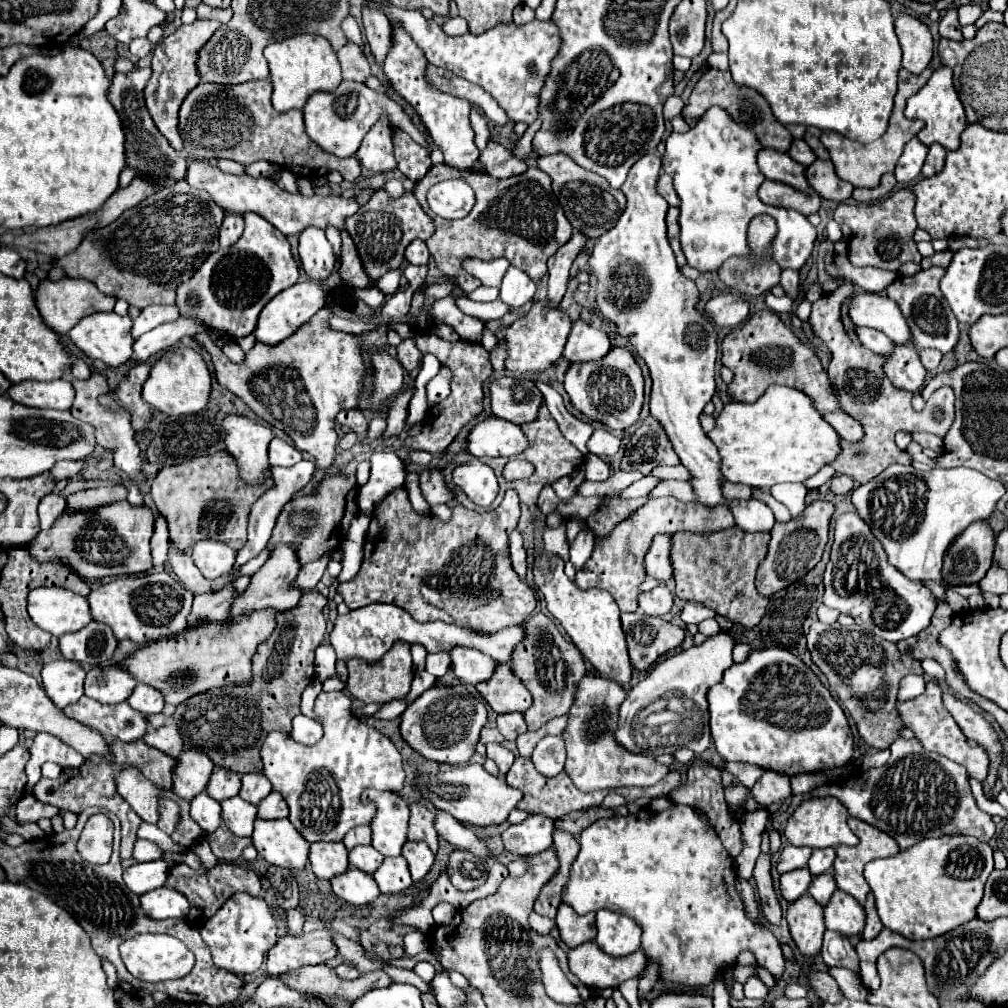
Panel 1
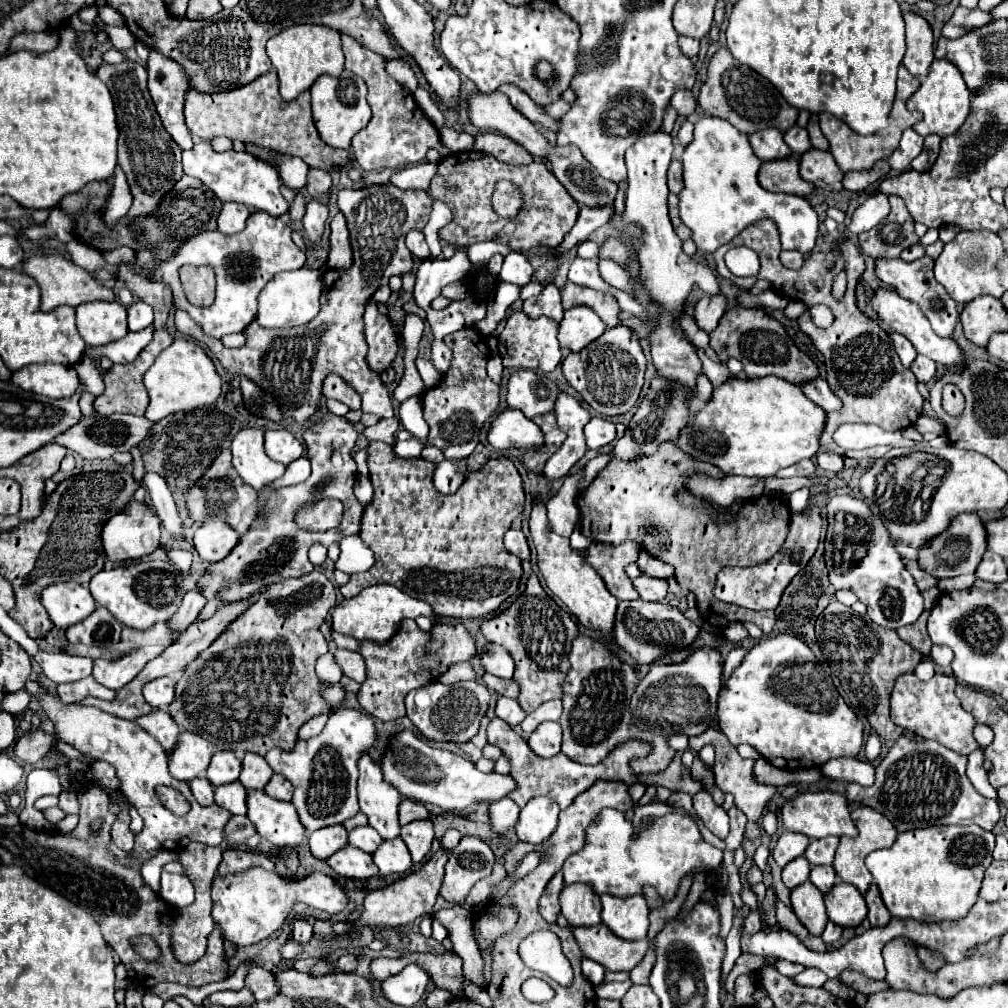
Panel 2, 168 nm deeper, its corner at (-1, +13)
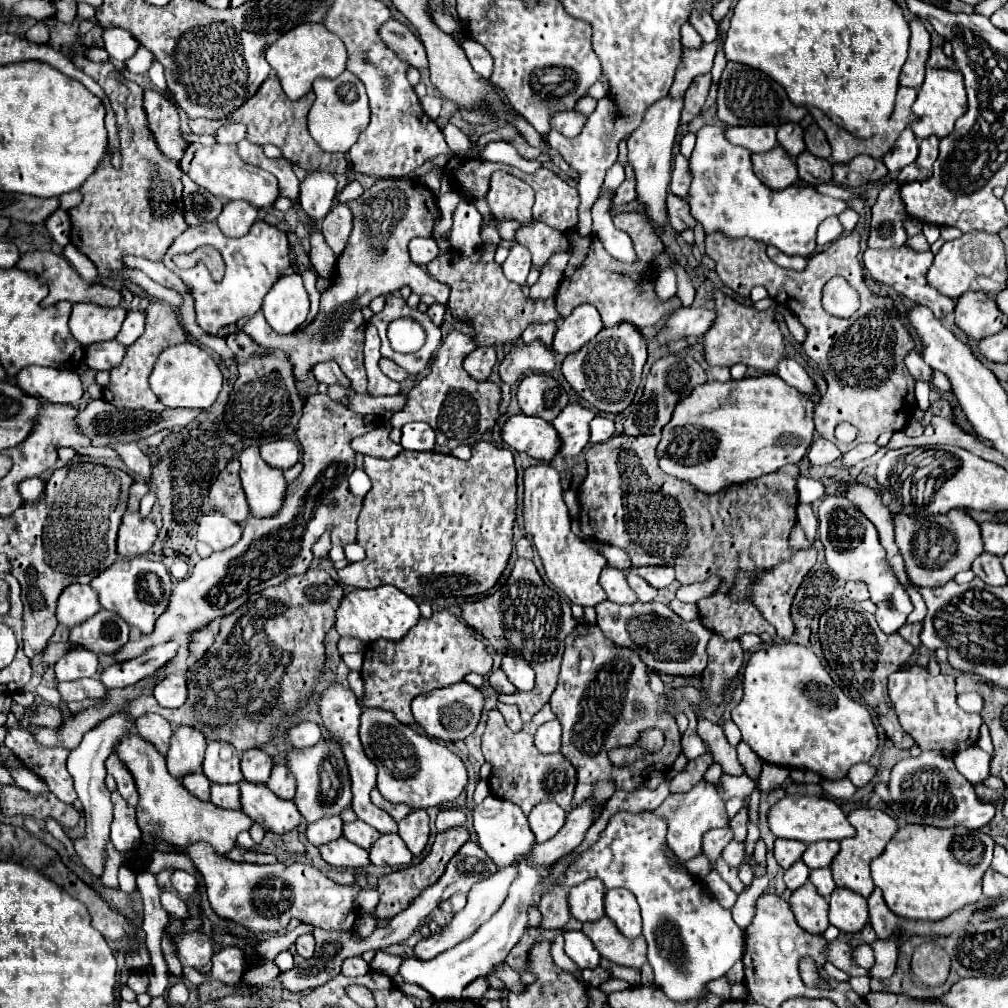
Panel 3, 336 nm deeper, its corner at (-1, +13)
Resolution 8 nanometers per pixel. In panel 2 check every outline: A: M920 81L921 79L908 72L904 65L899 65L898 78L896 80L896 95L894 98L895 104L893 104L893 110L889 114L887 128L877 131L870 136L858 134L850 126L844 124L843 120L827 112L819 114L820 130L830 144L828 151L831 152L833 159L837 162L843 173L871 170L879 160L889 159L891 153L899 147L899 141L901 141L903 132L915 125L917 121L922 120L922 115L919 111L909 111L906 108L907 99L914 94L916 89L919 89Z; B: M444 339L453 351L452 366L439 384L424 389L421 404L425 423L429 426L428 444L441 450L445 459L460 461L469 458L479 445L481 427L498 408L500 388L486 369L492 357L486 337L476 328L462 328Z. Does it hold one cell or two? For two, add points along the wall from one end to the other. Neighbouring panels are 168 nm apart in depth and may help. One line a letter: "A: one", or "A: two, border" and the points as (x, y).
A: one
B: one

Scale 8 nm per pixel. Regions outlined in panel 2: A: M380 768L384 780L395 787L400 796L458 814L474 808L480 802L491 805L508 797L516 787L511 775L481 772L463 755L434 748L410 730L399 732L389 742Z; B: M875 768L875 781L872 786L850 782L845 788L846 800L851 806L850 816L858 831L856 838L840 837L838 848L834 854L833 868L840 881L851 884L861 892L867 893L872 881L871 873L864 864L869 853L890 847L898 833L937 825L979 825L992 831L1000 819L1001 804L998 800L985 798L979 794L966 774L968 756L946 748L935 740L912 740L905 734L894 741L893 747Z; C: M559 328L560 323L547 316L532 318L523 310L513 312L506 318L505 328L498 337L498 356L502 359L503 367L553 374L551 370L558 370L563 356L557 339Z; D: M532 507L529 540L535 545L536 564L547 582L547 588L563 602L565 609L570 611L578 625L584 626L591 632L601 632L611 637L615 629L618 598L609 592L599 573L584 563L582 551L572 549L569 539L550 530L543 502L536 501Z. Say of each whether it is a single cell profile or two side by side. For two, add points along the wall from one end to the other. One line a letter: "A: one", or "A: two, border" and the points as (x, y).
A: one
B: two, border (851, 807), (857, 804), (872, 807), (884, 815), (898, 832)
C: one
D: one

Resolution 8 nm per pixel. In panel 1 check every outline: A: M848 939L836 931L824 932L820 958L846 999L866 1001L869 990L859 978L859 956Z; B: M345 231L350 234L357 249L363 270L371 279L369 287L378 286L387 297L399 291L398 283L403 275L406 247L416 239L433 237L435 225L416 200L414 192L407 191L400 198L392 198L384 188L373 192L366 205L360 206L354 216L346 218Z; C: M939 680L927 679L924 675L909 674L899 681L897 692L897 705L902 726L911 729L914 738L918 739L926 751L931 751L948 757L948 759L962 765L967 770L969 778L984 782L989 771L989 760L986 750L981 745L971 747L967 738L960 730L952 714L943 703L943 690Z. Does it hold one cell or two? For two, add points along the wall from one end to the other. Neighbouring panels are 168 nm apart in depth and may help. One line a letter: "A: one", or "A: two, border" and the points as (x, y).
A: two, border (827, 968), (829, 966), (843, 966), (849, 968), (858, 976)
B: two, border (401, 269), (388, 271), (376, 283), (377, 285)
C: two, border (927, 679), (924, 684), (924, 690), (920, 694), (897, 702)

